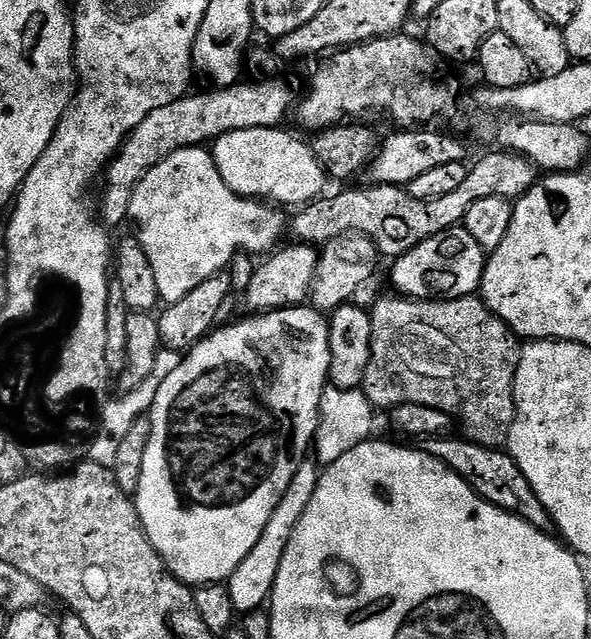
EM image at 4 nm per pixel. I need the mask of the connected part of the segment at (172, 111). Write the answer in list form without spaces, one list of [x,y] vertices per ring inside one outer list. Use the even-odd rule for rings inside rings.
[[[280,79],[247,80],[238,85],[212,88],[212,93],[192,92],[177,99],[177,103],[169,103],[169,107],[157,107],[157,111],[149,111],[149,115],[145,115],[145,120],[128,135],[105,170],[105,180],[102,182],[103,213],[101,209],[104,226],[112,227],[111,225],[119,225],[123,220],[128,220],[131,196],[137,183],[145,179],[148,171],[157,167],[157,163],[161,163],[169,155],[182,149],[214,143],[229,131],[273,129],[284,124],[287,112],[290,109],[292,112],[293,109],[290,87]]]

